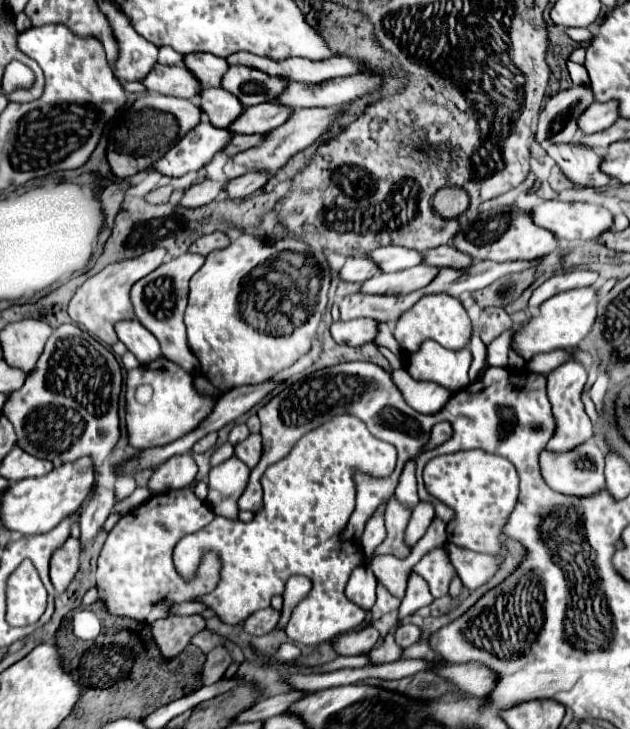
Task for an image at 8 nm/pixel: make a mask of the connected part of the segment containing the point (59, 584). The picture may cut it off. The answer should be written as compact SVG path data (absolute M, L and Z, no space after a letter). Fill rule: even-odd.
M68 537L64 545L54 551L49 564L49 576L58 593L62 593L72 581L72 575L76 575L78 557L80 557L80 541L74 537Z

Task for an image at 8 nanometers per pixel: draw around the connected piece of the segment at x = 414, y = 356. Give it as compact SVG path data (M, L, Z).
M424 341L416 353L406 353L406 371L418 381L434 381L450 391L466 387L472 353L468 349L450 351L436 341Z

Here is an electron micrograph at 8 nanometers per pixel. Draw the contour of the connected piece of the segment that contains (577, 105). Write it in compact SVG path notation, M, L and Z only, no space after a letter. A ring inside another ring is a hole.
M582 83L582 85L572 85L568 89L562 89L558 91L556 95L552 95L546 103L546 107L542 109L538 121L536 121L536 139L540 143L544 143L546 139L550 139L552 143L568 143L572 139L578 137L578 131L576 129L576 119L594 103L594 95L592 95L592 87L588 83Z

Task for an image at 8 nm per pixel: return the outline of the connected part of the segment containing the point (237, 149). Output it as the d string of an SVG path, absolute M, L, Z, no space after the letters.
M234 135L232 141L230 141L230 145L226 147L226 153L228 155L242 153L246 149L252 149L252 147L260 145L264 139L266 139L266 135Z

